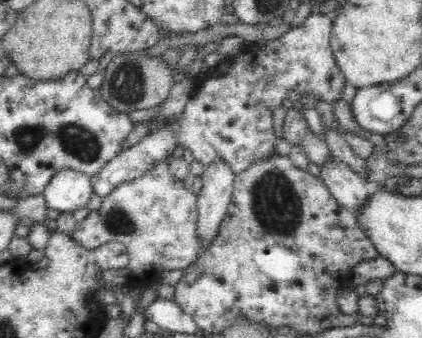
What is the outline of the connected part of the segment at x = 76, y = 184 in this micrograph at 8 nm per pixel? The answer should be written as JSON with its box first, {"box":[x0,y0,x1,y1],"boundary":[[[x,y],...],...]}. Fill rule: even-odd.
{"box":[42,167,92,213],"boundary":[[[69,167],[58,171],[42,192],[45,204],[53,210],[70,213],[85,206],[92,193],[90,177]]]}

